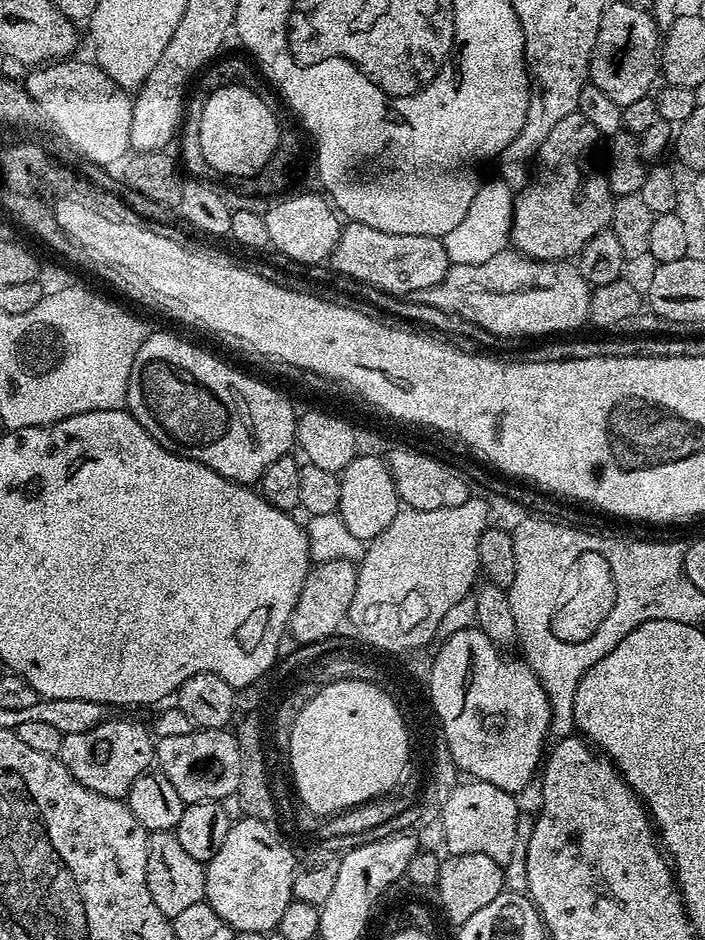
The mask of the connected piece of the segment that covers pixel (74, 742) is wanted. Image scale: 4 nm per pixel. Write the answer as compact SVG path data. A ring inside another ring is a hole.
M109 718L90 730L66 734L58 753L60 761L82 786L103 796L127 797L128 791L156 760L156 740L147 727L136 720Z

